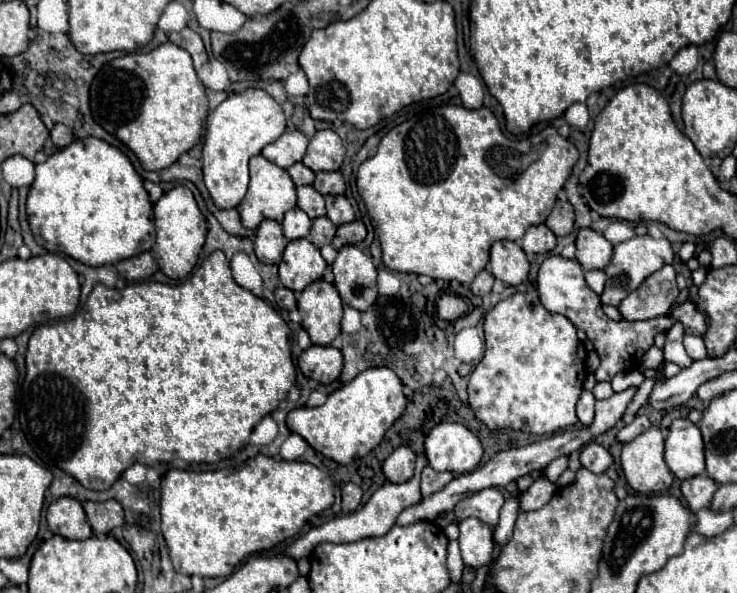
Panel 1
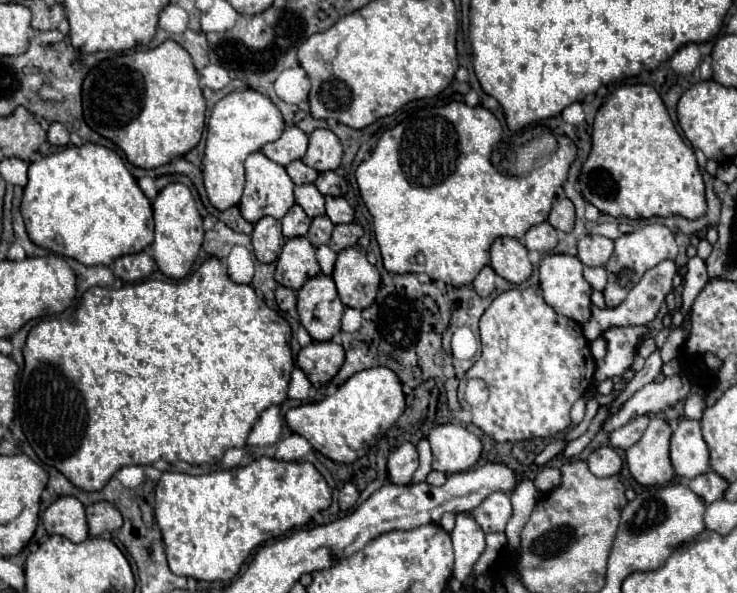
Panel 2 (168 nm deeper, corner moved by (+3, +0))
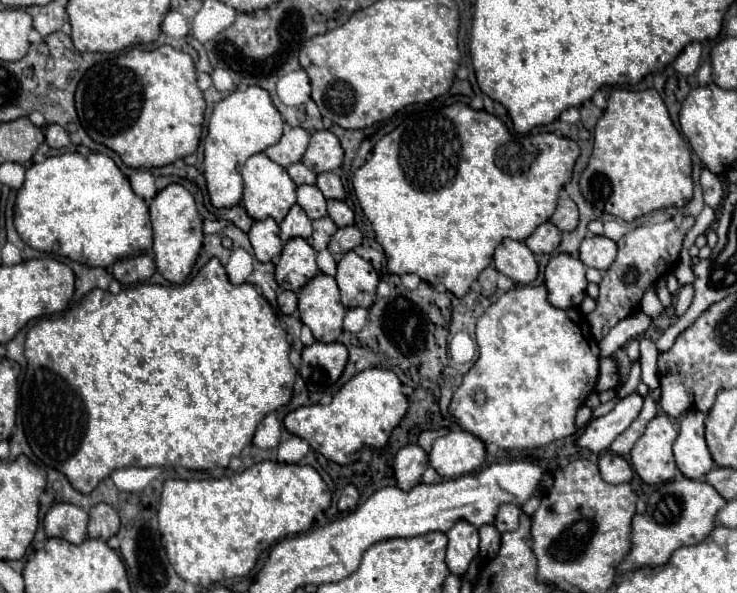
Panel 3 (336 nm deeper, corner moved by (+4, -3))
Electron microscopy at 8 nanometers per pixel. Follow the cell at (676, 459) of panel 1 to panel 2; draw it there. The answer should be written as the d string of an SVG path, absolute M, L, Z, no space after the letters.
M686 418L678 422L670 440L670 460L676 474L682 478L694 478L710 468L708 446L702 438L700 422Z

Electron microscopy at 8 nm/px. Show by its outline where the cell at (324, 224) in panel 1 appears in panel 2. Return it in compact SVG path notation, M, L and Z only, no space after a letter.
M318 216L318 218L312 220L306 238L308 238L308 242L310 242L312 246L318 248L318 246L330 242L332 230L334 230L334 224L330 222L330 218L326 218L326 216Z

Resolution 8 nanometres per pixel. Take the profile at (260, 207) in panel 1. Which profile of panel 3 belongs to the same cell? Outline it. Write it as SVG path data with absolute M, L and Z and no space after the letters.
M257 153L247 159L247 163L243 165L243 183L245 183L243 205L249 213L249 217L253 217L253 219L273 217L277 223L281 223L295 203L297 185L291 181L289 173L281 165L271 161L265 153Z

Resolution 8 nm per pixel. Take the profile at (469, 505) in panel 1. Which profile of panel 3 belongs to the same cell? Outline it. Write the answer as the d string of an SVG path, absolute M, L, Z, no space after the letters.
M501 505L499 513L497 513L497 519L495 519L495 527L499 529L499 533L505 533L505 531L513 531L517 529L519 525L519 515L521 515L521 509L517 505Z

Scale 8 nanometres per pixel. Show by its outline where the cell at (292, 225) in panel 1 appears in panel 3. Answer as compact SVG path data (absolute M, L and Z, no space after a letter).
M299 205L291 207L291 211L287 213L287 217L283 219L283 223L279 227L281 227L283 243L293 237L303 237L303 239L311 237L311 219Z

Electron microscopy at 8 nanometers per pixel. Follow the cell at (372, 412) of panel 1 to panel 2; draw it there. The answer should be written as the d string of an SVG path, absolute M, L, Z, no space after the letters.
M376 366L354 374L338 388L336 394L326 396L322 402L310 402L288 410L286 424L330 460L350 464L364 456L402 416L402 412L404 392L398 376L386 366Z

